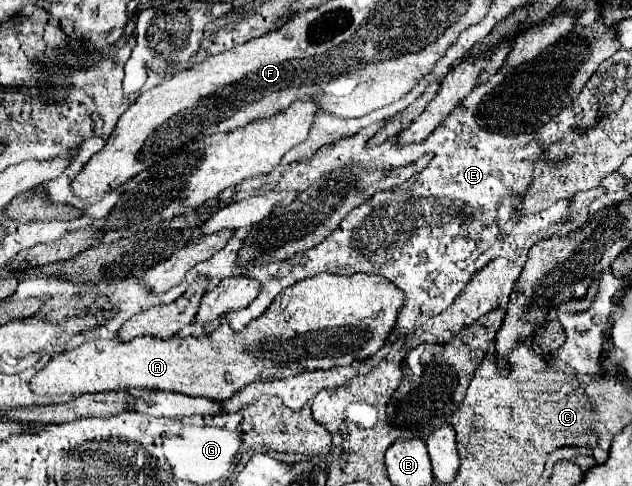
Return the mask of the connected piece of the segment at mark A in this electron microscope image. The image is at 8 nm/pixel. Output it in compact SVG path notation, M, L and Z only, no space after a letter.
M357 272L351 276L339 274L317 274L285 288L265 310L263 316L249 322L243 332L233 332L223 322L215 332L205 336L171 336L167 340L139 336L125 344L117 340L87 340L73 350L57 354L49 364L39 370L31 380L31 390L39 396L73 396L97 394L109 390L131 390L131 388L161 388L181 392L187 396L203 396L211 400L227 400L251 382L271 382L277 378L295 376L311 370L327 370L335 366L351 366L353 362L369 360L381 350L397 322L399 310L403 308L405 292L399 290L391 280Z

